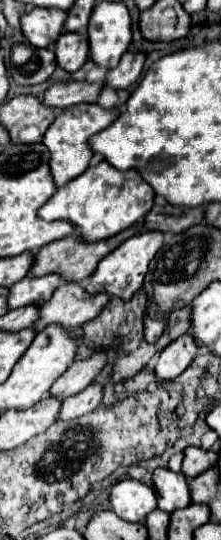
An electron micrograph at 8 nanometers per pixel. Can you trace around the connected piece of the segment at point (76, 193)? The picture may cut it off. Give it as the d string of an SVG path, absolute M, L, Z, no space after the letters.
M99 162L97 166L87 168L81 176L73 178L69 184L57 188L37 216L41 216L45 222L71 222L77 226L79 238L83 242L101 242L139 224L151 210L153 198L153 188L149 188L149 184L145 184L137 172L117 172L111 164Z

